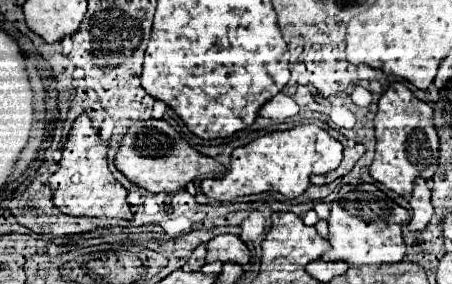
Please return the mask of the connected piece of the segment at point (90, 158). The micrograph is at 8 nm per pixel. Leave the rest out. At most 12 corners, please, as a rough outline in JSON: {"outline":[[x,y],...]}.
{"outline":[[81,114],[51,174],[71,216],[131,220],[109,142]]}

